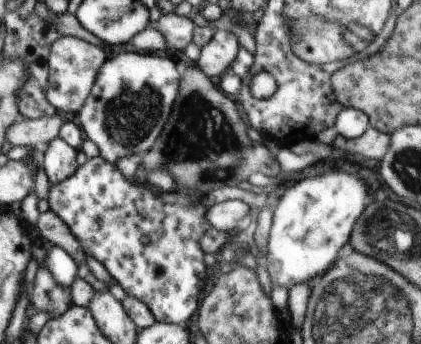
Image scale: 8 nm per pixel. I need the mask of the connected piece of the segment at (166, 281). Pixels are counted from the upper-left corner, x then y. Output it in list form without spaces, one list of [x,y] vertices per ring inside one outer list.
[[[98,156],[91,159],[89,158],[88,162],[85,162],[85,164],[79,167],[78,170],[66,180],[51,184],[51,186],[49,186],[49,198],[47,198],[47,201],[49,202],[50,210],[55,212],[55,214],[67,224],[67,227],[71,230],[71,233],[77,238],[80,246],[85,251],[85,254],[88,253],[90,256],[97,258],[97,260],[105,266],[107,271],[109,271],[111,277],[125,290],[127,296],[141,300],[141,302],[149,308],[156,322],[179,325],[188,324],[189,318],[191,318],[191,316],[195,314],[195,310],[199,308],[199,297],[203,282],[210,273],[208,267],[205,266],[205,262],[203,262],[205,253],[201,250],[201,236],[203,236],[210,227],[209,222],[205,220],[205,214],[207,214],[207,210],[209,210],[209,206],[205,206],[205,192],[201,192],[201,190],[197,191],[197,188],[181,188],[181,186],[174,184],[171,190],[161,192],[159,196],[154,196],[145,182],[138,182],[137,179],[131,182],[121,174],[119,168]]]

